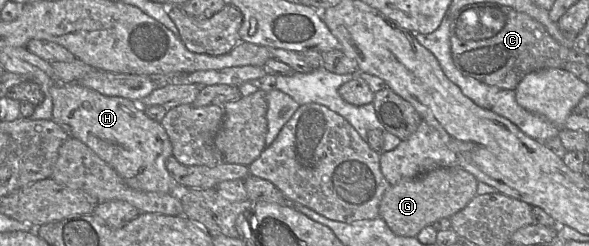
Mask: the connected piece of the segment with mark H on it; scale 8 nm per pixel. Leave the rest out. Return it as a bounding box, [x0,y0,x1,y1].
[47,82,179,194]

